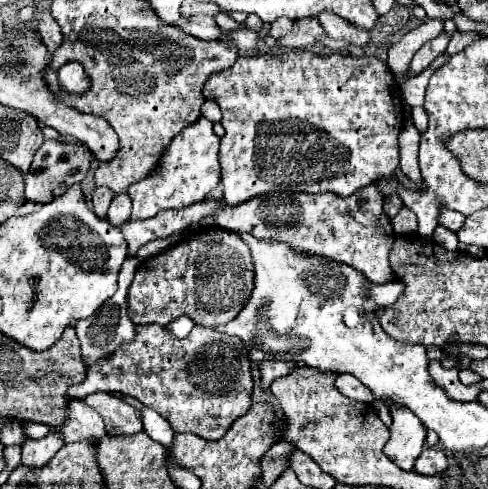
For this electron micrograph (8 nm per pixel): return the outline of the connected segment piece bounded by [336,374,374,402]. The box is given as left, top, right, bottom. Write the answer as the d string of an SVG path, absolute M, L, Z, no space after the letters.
M340 374L336 378L336 388L338 388L338 392L342 392L344 396L354 398L354 400L362 400L362 402L372 402L374 400L368 394L368 390L364 388L364 384L360 384L360 380L354 380L354 376L348 376L348 374Z

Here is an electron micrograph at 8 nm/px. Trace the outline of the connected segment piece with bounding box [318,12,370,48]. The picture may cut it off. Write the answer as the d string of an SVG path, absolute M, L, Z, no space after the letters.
M322 12L318 16L318 20L320 20L324 32L334 40L346 40L346 42L360 46L360 48L366 48L370 44L370 36L366 30L358 30L354 24L348 24L346 20L336 18L330 12Z

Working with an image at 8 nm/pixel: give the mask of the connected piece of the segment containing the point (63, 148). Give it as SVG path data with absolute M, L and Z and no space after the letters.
M44 140L44 144L38 148L38 152L34 156L30 170L26 172L26 198L36 204L52 202L54 196L60 196L72 184L80 184L86 178L90 162L92 162L92 152L84 144Z

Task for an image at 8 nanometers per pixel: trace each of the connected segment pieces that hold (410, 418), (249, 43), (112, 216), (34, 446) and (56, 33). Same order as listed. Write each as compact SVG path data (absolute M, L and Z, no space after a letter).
M390 408L392 414L392 436L384 446L384 452L388 458L402 470L410 472L414 470L414 462L424 450L426 440L426 428L420 422L420 418L406 408Z
M236 30L236 32L226 32L232 36L232 42L240 52L252 52L256 46L256 32L252 30Z
M124 192L124 194L116 194L110 208L108 208L108 222L114 224L114 226L120 226L122 222L126 222L130 218L130 212L132 212L132 200L130 196Z
M54 430L46 438L40 438L40 440L26 438L26 442L22 444L20 464L28 466L28 468L42 468L44 464L50 462L54 452L58 452L60 448L62 448L62 440Z
M40 10L36 16L36 30L42 38L42 42L48 46L48 52L54 54L54 50L58 48L58 38L62 38L60 26L56 24L56 20L52 18L50 10Z

